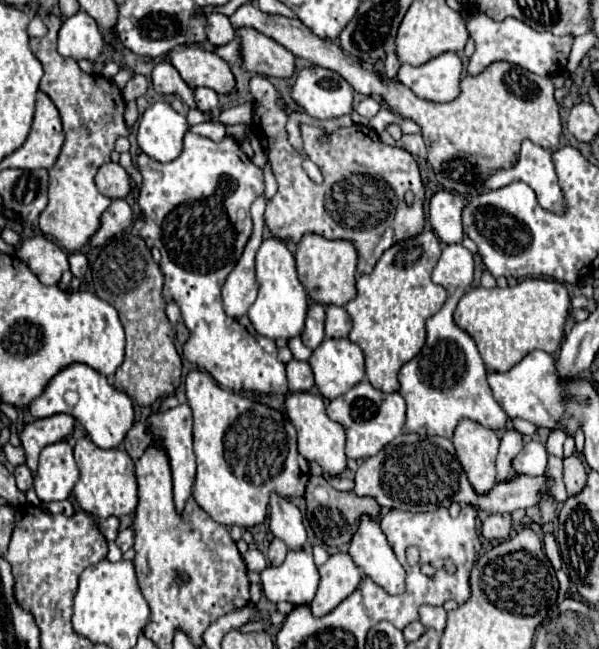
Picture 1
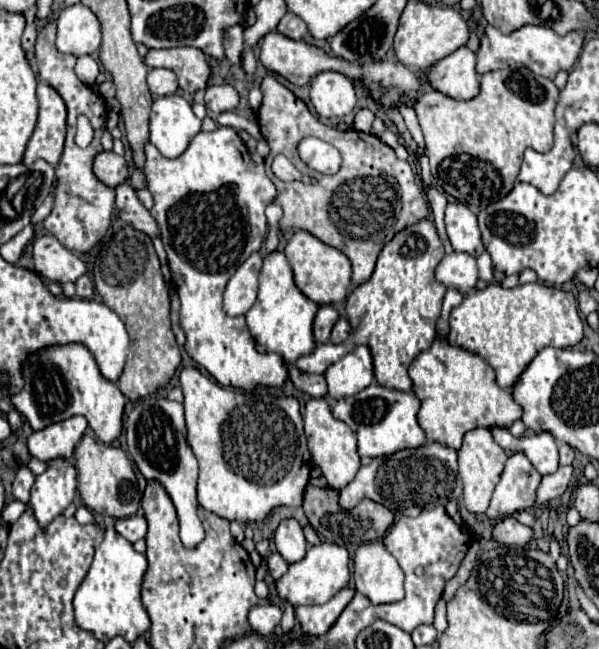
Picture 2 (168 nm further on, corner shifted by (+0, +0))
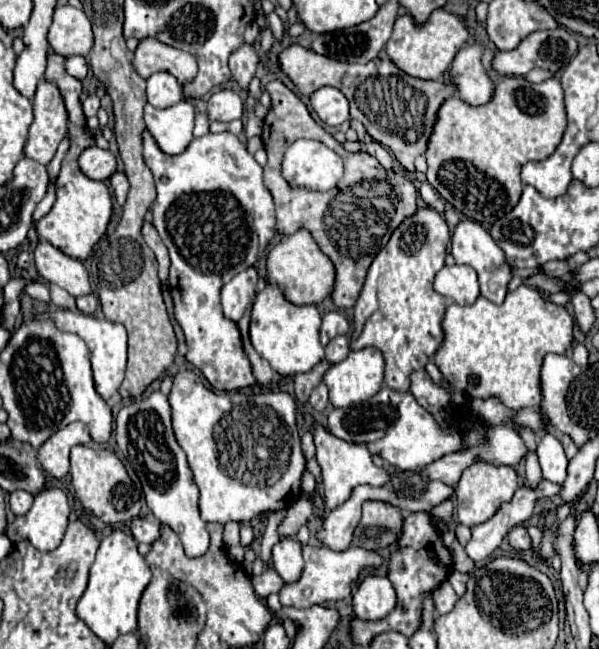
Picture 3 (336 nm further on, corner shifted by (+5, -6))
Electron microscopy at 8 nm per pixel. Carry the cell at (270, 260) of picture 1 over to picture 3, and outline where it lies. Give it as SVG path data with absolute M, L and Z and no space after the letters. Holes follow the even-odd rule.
M266 284L266 288L256 294L250 318L250 340L256 352L270 362L272 370L284 376L294 376L298 372L308 372L318 364L324 358L318 332L320 314L316 306L296 306L288 302L276 284Z

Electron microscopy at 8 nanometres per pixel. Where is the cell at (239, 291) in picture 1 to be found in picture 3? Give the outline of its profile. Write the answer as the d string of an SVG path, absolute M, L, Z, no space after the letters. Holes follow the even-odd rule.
M254 266L242 270L228 284L224 284L222 308L224 308L226 318L230 318L232 322L238 322L244 316L244 312L248 310L248 306L254 298L256 284L258 284L258 272Z

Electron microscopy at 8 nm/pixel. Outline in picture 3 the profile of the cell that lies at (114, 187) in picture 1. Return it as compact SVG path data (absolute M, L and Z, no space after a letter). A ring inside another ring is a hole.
M98 146L86 148L78 158L80 170L92 180L108 180L116 170L116 158L108 150L100 150Z

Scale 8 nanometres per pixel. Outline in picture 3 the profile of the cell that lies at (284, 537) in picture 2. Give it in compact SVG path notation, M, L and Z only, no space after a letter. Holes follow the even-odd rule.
M280 538L280 542L272 548L272 566L284 582L296 582L304 566L300 542L294 538Z

